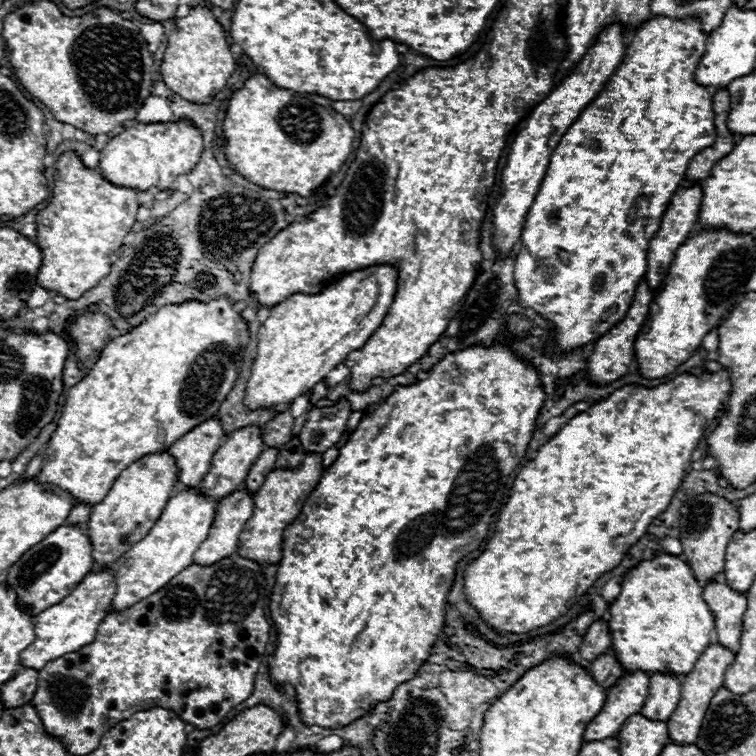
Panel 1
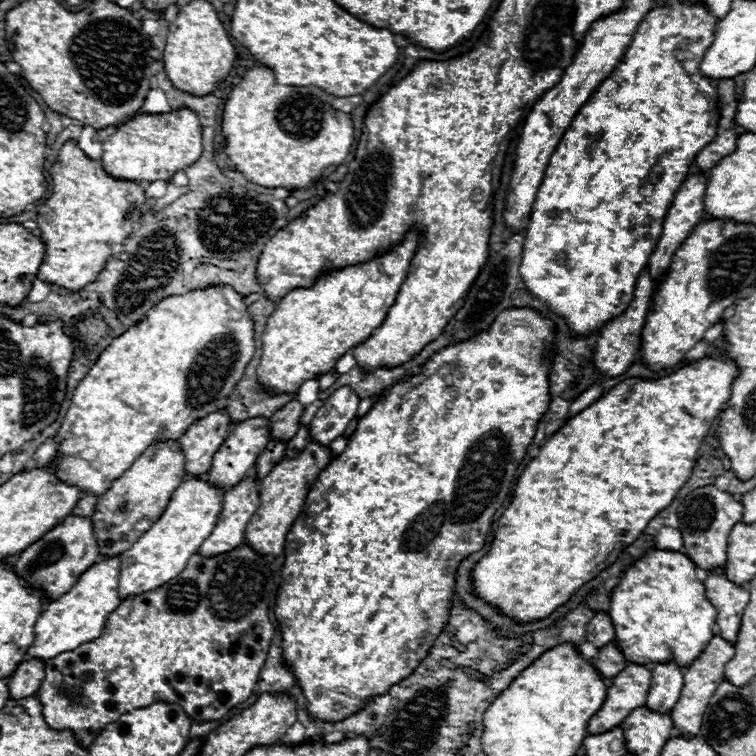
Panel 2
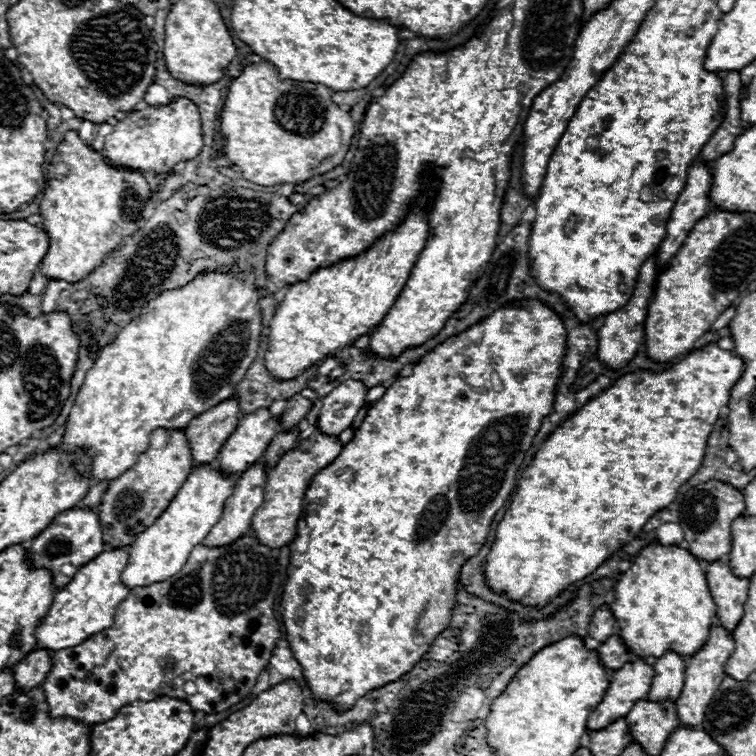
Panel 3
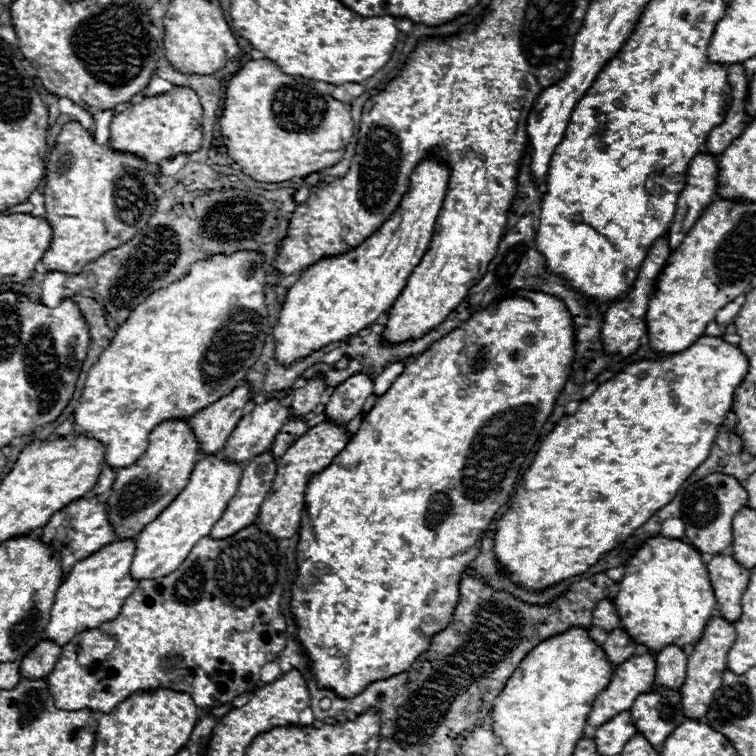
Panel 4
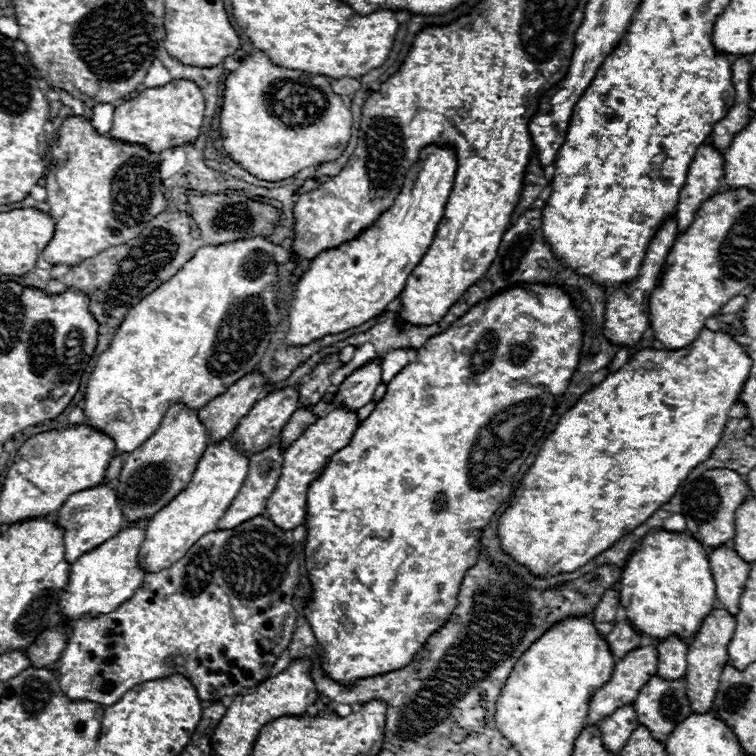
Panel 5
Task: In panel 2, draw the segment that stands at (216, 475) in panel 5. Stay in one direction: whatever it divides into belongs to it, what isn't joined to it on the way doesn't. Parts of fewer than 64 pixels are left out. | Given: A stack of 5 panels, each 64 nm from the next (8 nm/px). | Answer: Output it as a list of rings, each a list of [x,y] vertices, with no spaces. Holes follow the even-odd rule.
[[[188,478],[178,486],[164,514],[152,524],[152,528],[146,534],[142,534],[134,542],[130,550],[120,554],[120,572],[118,572],[120,600],[126,600],[142,592],[150,592],[186,568],[190,556],[200,548],[204,538],[208,538],[210,532],[214,530],[218,514],[222,510],[224,494],[226,494],[224,490],[216,490],[208,486],[208,482],[202,478],[196,478],[196,482]]]

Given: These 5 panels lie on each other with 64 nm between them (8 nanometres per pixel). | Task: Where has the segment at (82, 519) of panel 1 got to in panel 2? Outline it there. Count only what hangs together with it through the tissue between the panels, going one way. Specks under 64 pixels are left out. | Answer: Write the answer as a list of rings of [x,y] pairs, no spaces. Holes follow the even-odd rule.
[[[82,498],[82,500],[78,500],[78,504],[72,510],[72,514],[76,514],[76,516],[90,516],[90,514],[94,514],[94,504],[96,502],[98,502],[98,498]]]

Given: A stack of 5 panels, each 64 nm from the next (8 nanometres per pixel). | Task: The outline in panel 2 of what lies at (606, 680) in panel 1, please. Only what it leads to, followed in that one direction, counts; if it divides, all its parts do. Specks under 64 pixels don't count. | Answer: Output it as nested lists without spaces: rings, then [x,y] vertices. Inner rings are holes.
[[[608,644],[608,646],[604,646],[600,652],[598,652],[598,656],[592,660],[592,664],[594,664],[594,668],[600,672],[600,676],[604,678],[604,680],[610,680],[610,678],[614,678],[616,674],[620,674],[624,668],[626,668],[626,660],[624,660],[624,656],[622,656],[622,652],[614,646],[614,644]]]

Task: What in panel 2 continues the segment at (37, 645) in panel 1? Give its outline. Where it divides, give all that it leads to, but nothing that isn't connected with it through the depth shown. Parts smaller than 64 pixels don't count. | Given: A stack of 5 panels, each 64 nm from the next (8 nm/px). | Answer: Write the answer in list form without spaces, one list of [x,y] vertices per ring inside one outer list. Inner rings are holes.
[[[104,558],[102,562],[96,562],[94,566],[90,566],[78,578],[78,582],[72,586],[68,594],[64,594],[56,602],[50,602],[36,620],[36,626],[34,626],[36,638],[34,638],[34,644],[26,650],[26,656],[50,660],[62,652],[76,650],[78,646],[98,638],[108,614],[114,612],[120,604],[118,600],[118,572],[120,570],[118,568],[120,568],[118,558]]]

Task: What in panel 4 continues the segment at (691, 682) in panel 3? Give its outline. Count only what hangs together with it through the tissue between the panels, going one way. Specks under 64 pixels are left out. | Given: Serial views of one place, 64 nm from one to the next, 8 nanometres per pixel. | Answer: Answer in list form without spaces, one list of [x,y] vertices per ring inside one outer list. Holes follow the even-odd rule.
[[[720,616],[710,618],[708,626],[704,628],[704,636],[700,642],[688,652],[688,672],[686,672],[686,682],[680,688],[682,694],[682,710],[684,716],[690,720],[700,720],[708,712],[708,706],[714,698],[714,692],[722,686],[722,674],[726,670],[726,656],[736,640],[734,626],[724,622]]]

